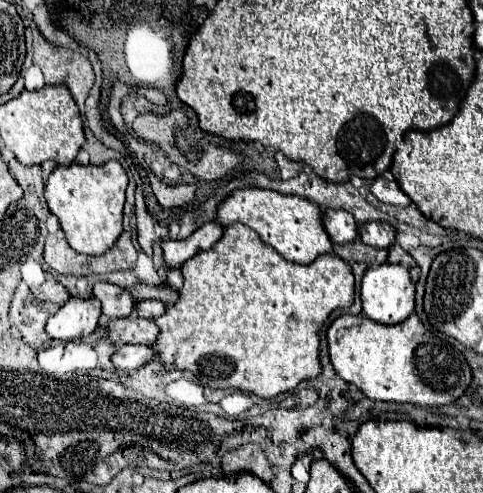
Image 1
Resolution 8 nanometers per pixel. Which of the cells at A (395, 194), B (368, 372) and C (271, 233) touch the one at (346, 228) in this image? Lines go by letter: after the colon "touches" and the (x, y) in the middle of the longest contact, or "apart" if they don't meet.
A: apart
B: apart
C: touches (324, 227)

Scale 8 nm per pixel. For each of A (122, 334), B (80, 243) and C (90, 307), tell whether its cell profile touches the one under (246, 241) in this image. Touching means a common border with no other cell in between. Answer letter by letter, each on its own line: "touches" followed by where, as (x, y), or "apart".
A: touches (158, 331)
B: apart
C: apart

